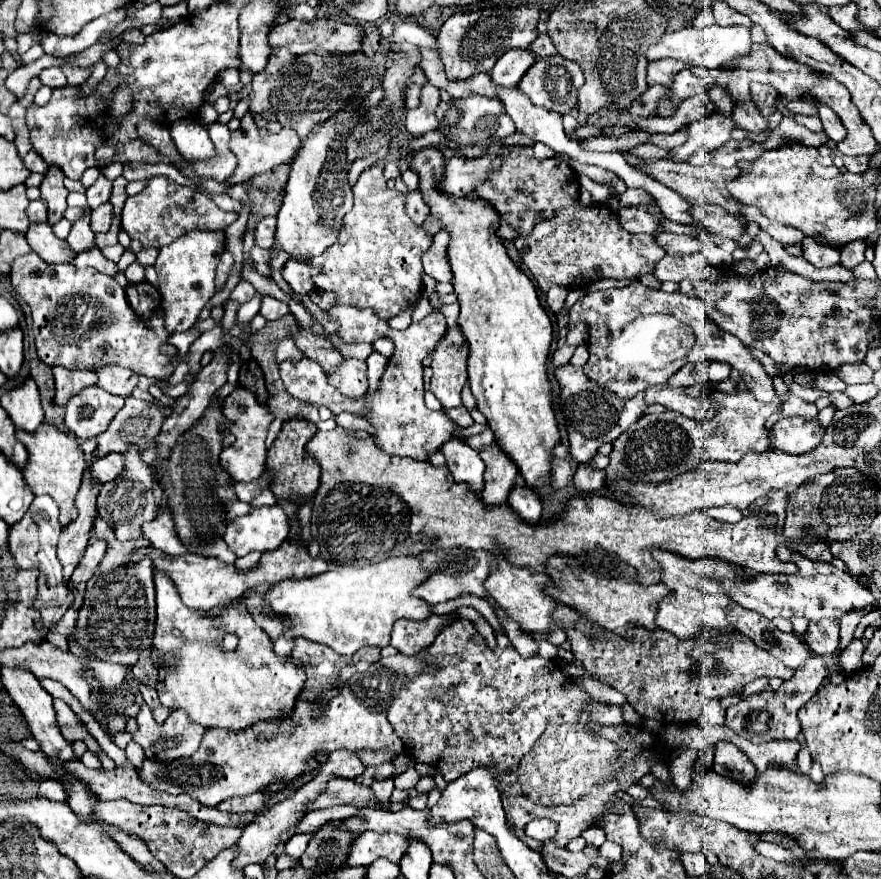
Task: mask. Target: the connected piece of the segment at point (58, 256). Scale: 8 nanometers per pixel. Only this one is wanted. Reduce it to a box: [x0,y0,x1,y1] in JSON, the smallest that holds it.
[27,223,69,263]

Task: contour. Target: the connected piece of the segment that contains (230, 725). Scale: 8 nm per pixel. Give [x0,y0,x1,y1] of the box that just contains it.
[153,571,305,729]

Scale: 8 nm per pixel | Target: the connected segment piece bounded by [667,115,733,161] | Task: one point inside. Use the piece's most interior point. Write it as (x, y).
(710, 136)

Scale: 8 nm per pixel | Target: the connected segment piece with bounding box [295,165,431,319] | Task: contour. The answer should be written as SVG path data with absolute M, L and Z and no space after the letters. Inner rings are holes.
M373 165L367 167L355 187L353 187L353 209L345 215L337 243L333 243L329 249L325 249L317 257L309 259L295 259L305 261L317 269L321 269L319 275L313 277L313 285L319 291L335 293L337 305L355 305L355 307L371 307L375 309L377 317L391 319L405 311L413 301L419 301L423 291L423 267L421 267L421 255L425 249L431 247L431 235L427 239L427 231L423 225L415 225L413 219L405 213L405 195L397 189L387 187L387 177L383 173L383 167Z

